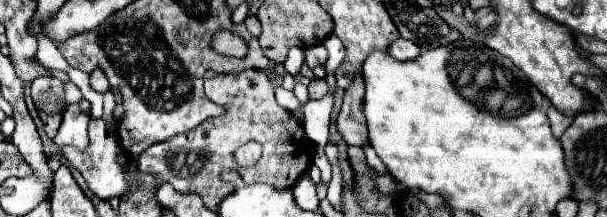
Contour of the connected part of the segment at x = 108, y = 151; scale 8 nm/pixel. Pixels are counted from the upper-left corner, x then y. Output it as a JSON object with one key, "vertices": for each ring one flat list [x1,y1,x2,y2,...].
{"vertices":[[92,119,88,125,88,137,90,143,86,149,74,149,74,147,62,147,62,155,82,173,82,177,88,183,88,189,98,195,100,199,112,199,122,197,128,191,128,179,126,179,126,167,116,163,116,155,120,151,120,143,114,135,108,135,104,129,104,119]]}

